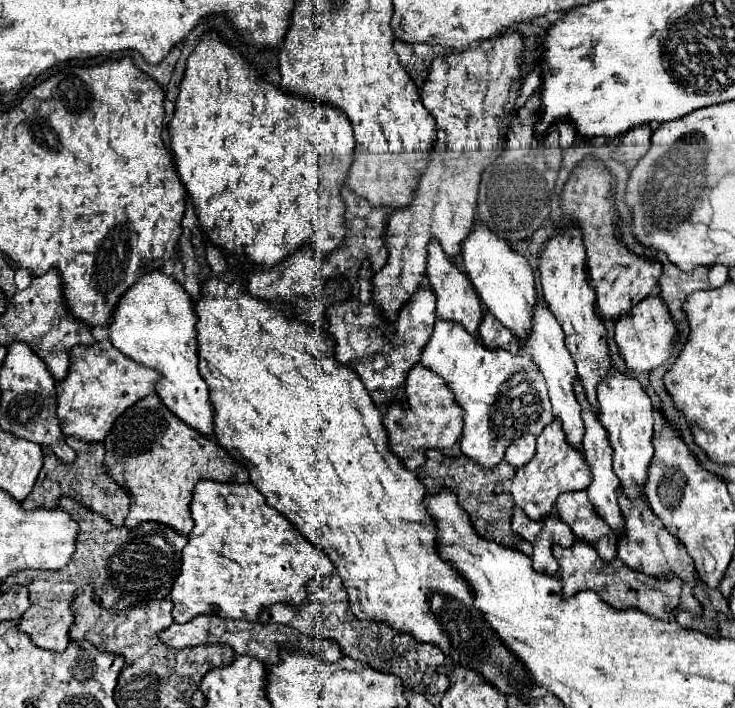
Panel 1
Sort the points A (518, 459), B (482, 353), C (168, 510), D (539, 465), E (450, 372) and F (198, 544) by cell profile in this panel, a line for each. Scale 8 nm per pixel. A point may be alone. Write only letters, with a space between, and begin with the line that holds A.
A
B E
C
D
F

